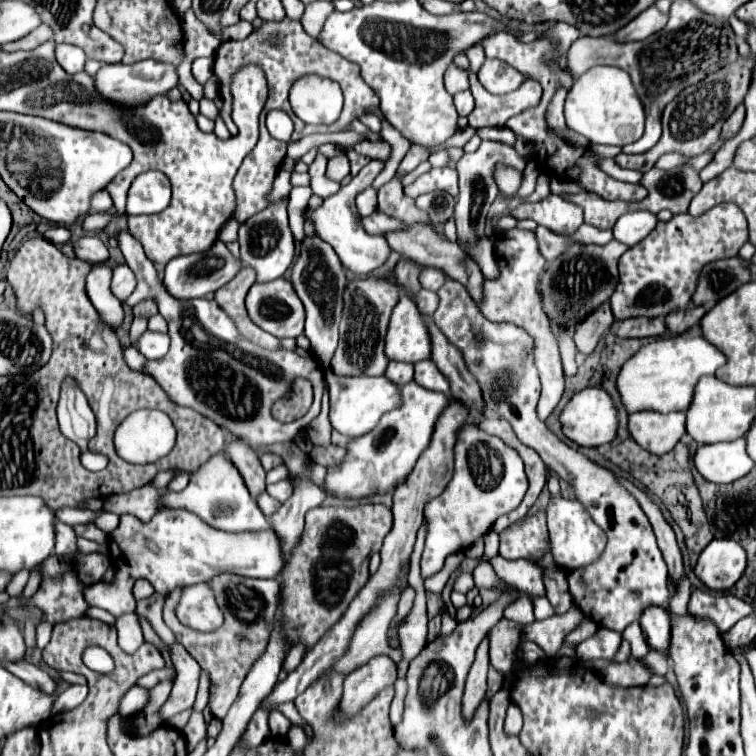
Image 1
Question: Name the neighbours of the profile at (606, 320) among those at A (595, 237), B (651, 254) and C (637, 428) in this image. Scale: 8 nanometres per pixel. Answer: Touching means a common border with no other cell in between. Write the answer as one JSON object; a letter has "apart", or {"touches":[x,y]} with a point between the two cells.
{"A":"apart","B":{"touches":[612,312]},"C":"apart"}

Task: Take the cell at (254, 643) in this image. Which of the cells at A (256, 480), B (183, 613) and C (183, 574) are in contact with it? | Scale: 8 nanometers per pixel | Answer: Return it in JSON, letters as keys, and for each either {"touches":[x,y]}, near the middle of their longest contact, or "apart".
{"A":"apart","B":{"touches":[191,627]},"C":{"touches":[242,575]}}

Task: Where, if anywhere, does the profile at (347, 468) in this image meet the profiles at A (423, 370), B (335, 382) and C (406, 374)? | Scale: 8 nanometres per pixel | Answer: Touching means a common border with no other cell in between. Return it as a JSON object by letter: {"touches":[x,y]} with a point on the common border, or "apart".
{"A":{"touches":[430,389]},"B":{"touches":[383,415]},"C":{"touches":[406,383]}}

